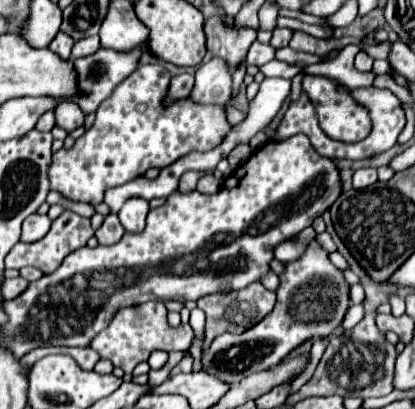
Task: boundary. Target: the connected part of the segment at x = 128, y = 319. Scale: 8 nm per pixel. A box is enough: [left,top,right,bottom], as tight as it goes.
[90,303,193,373]

